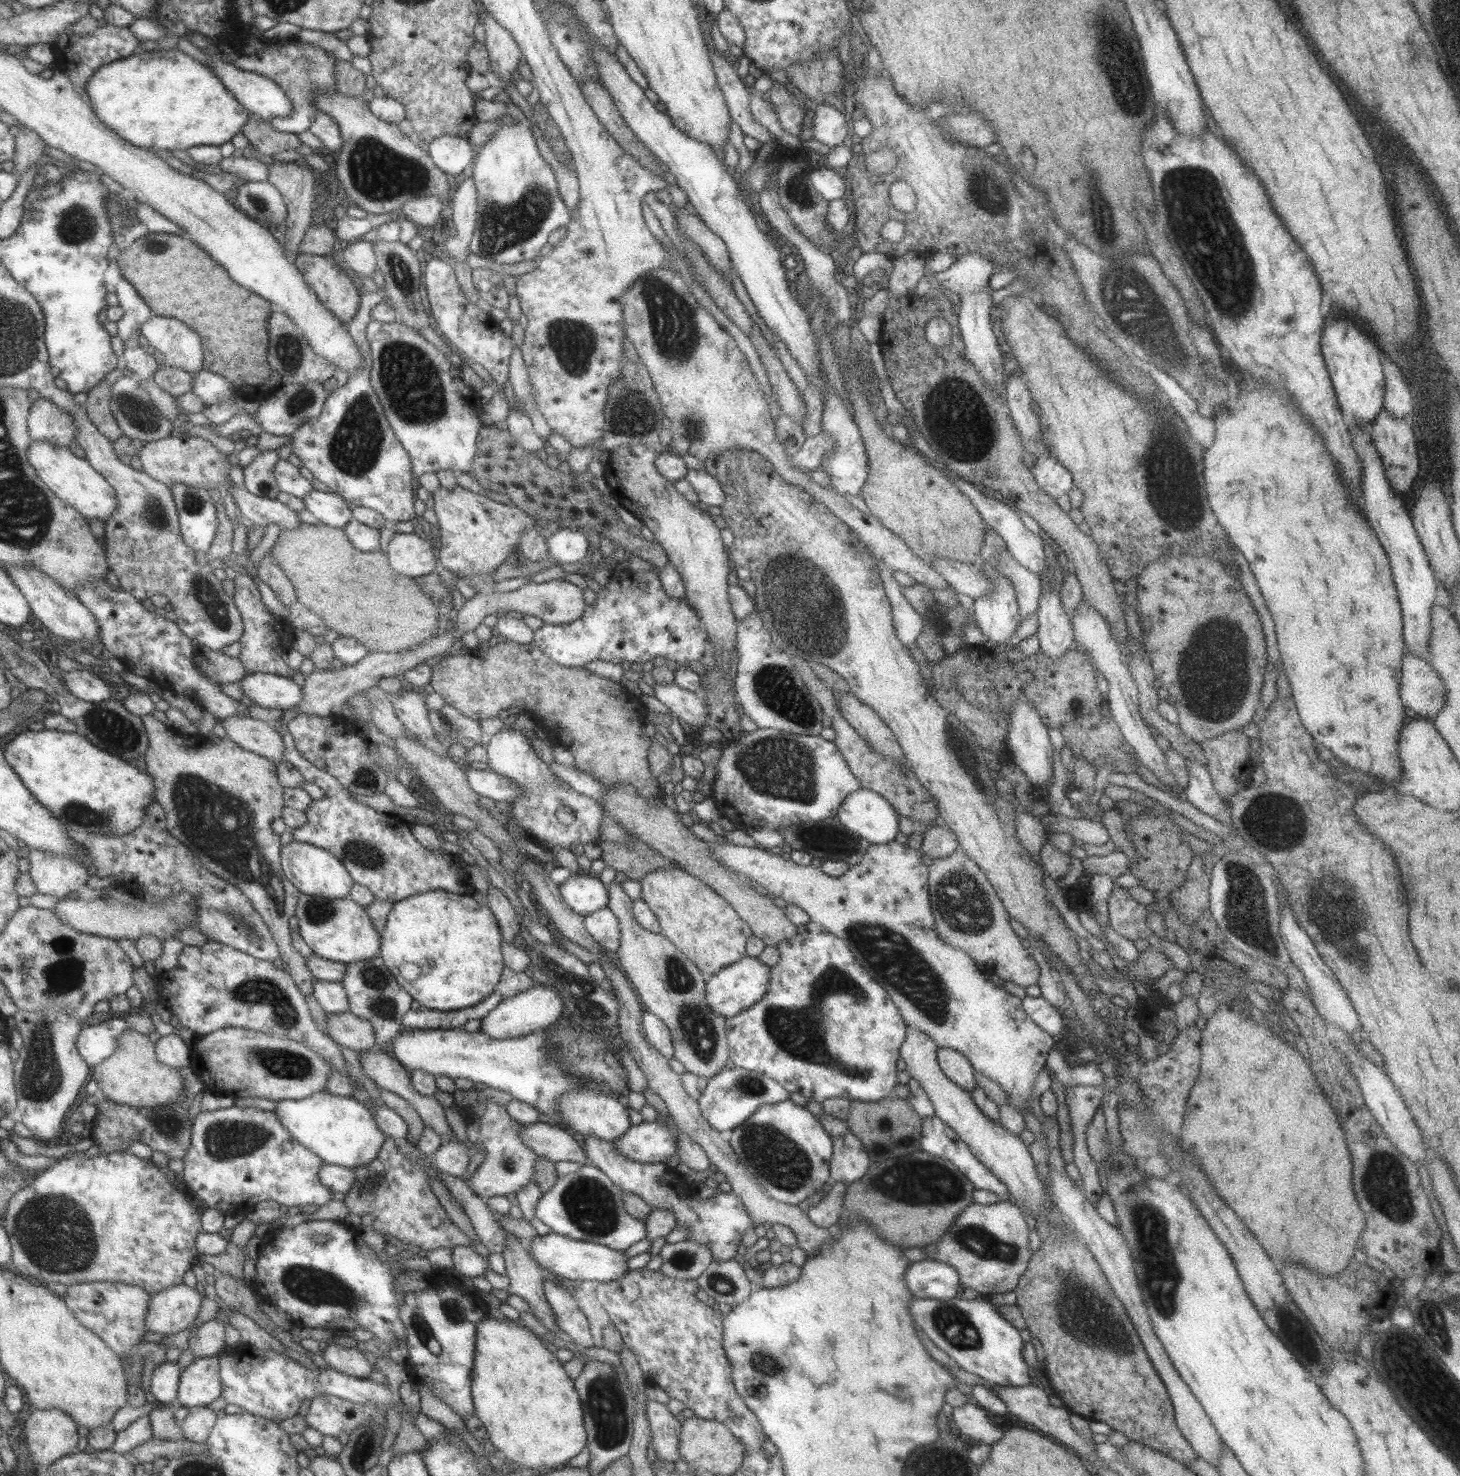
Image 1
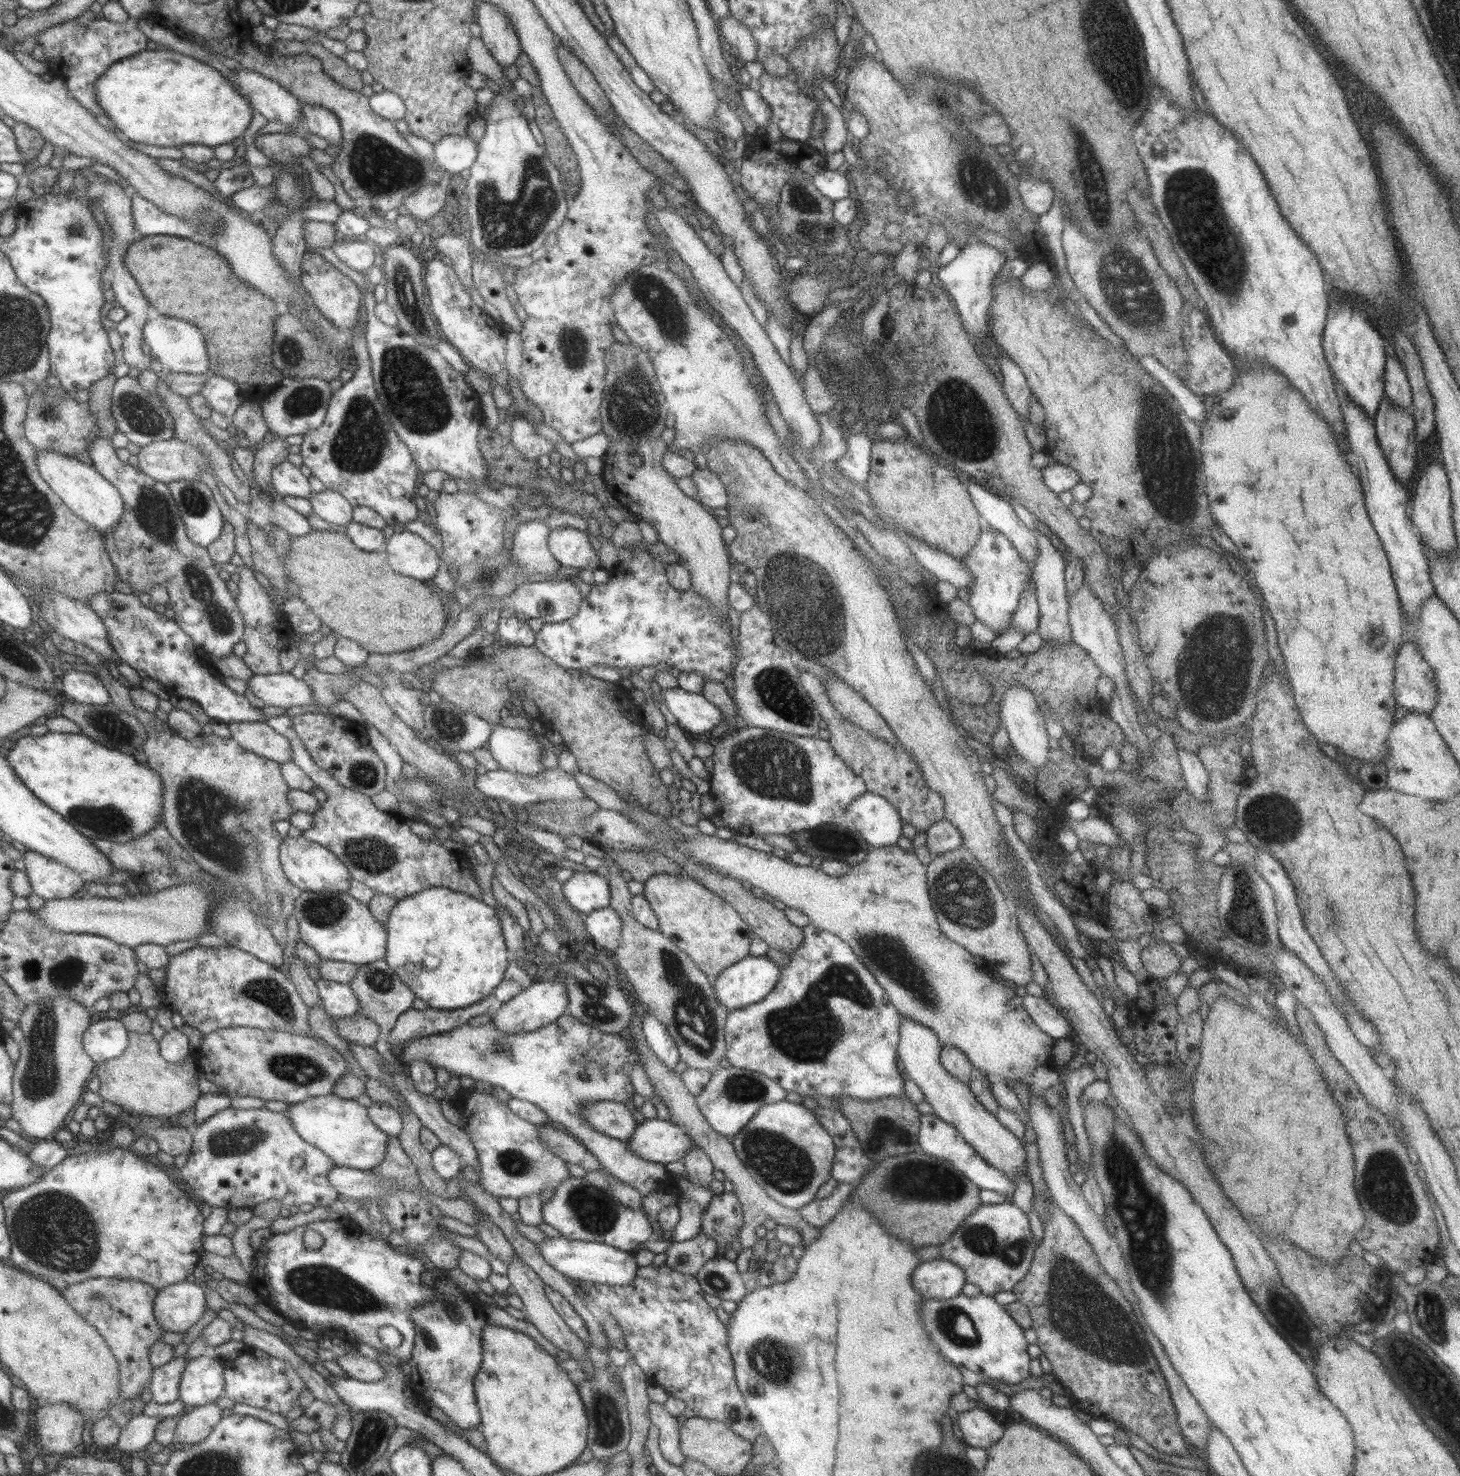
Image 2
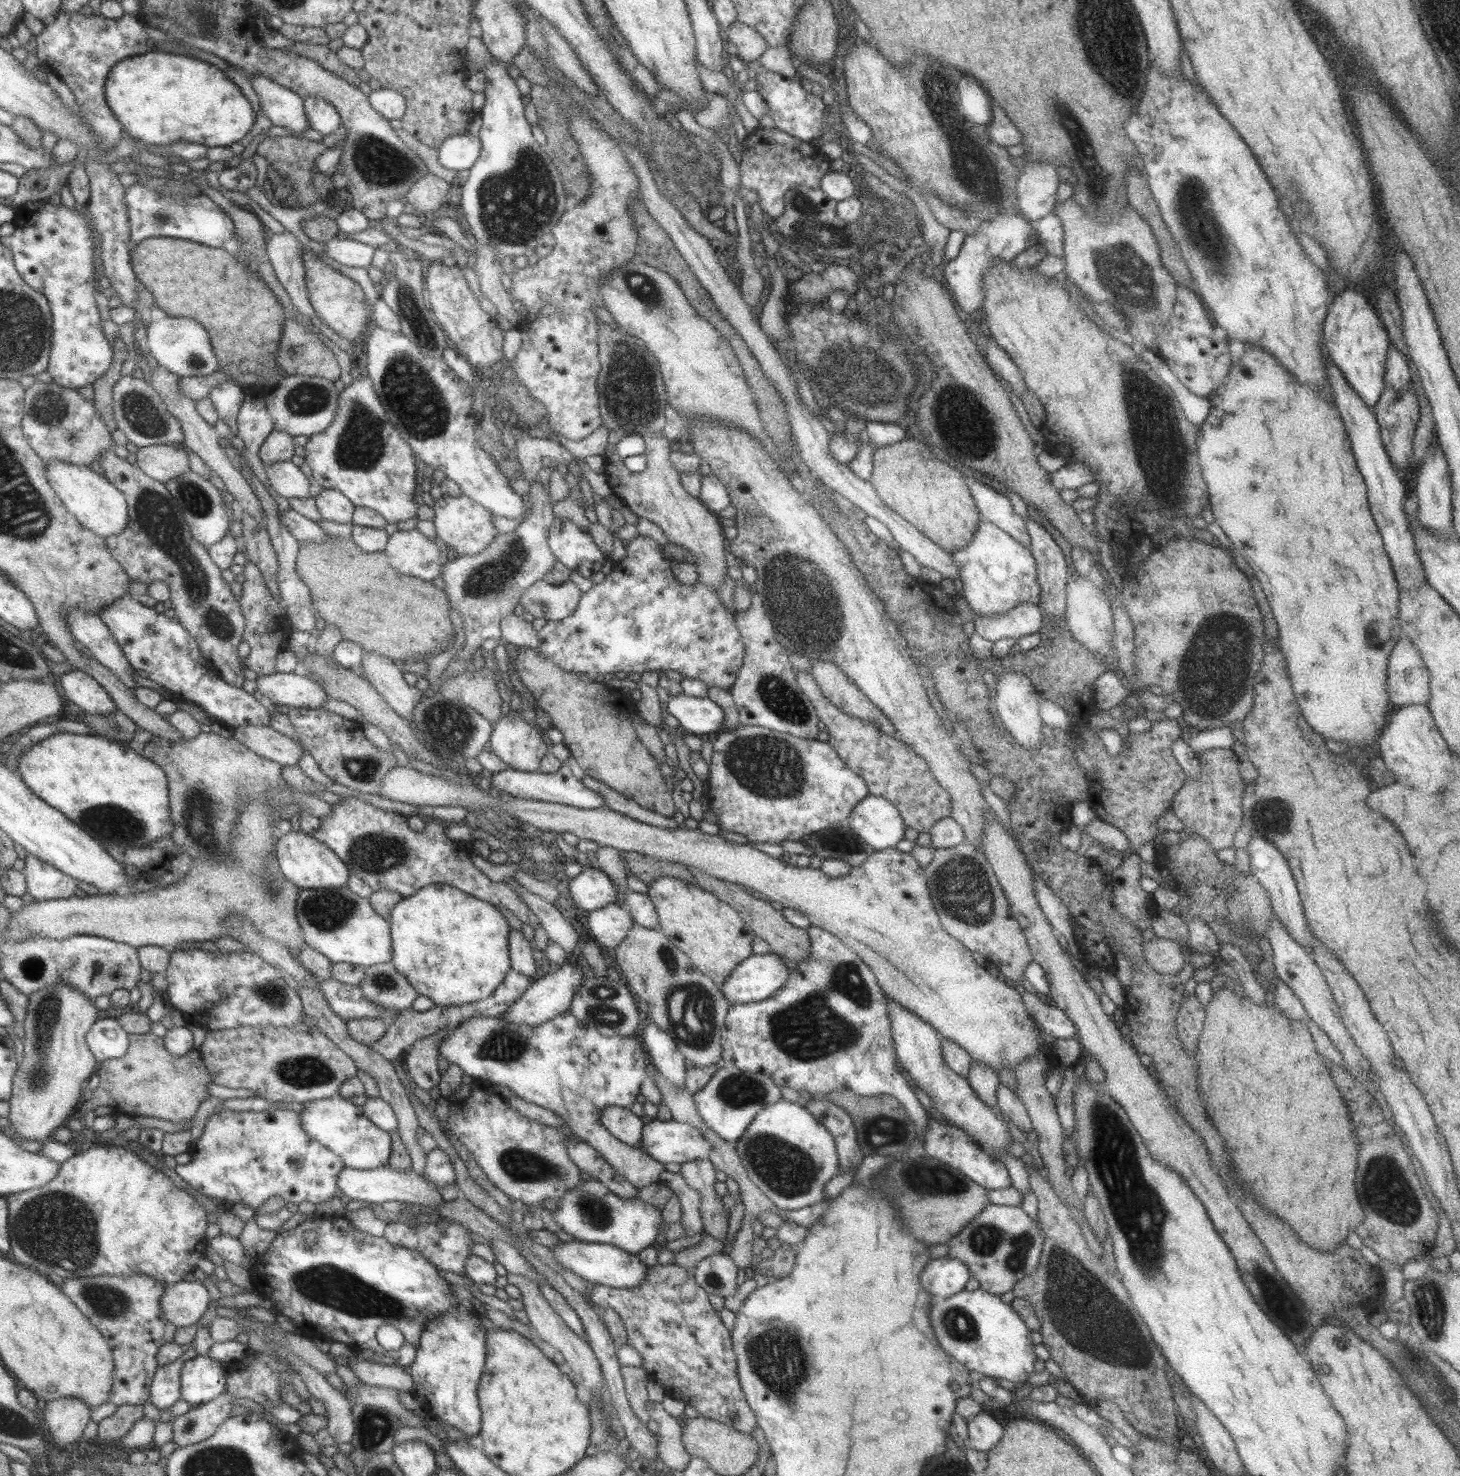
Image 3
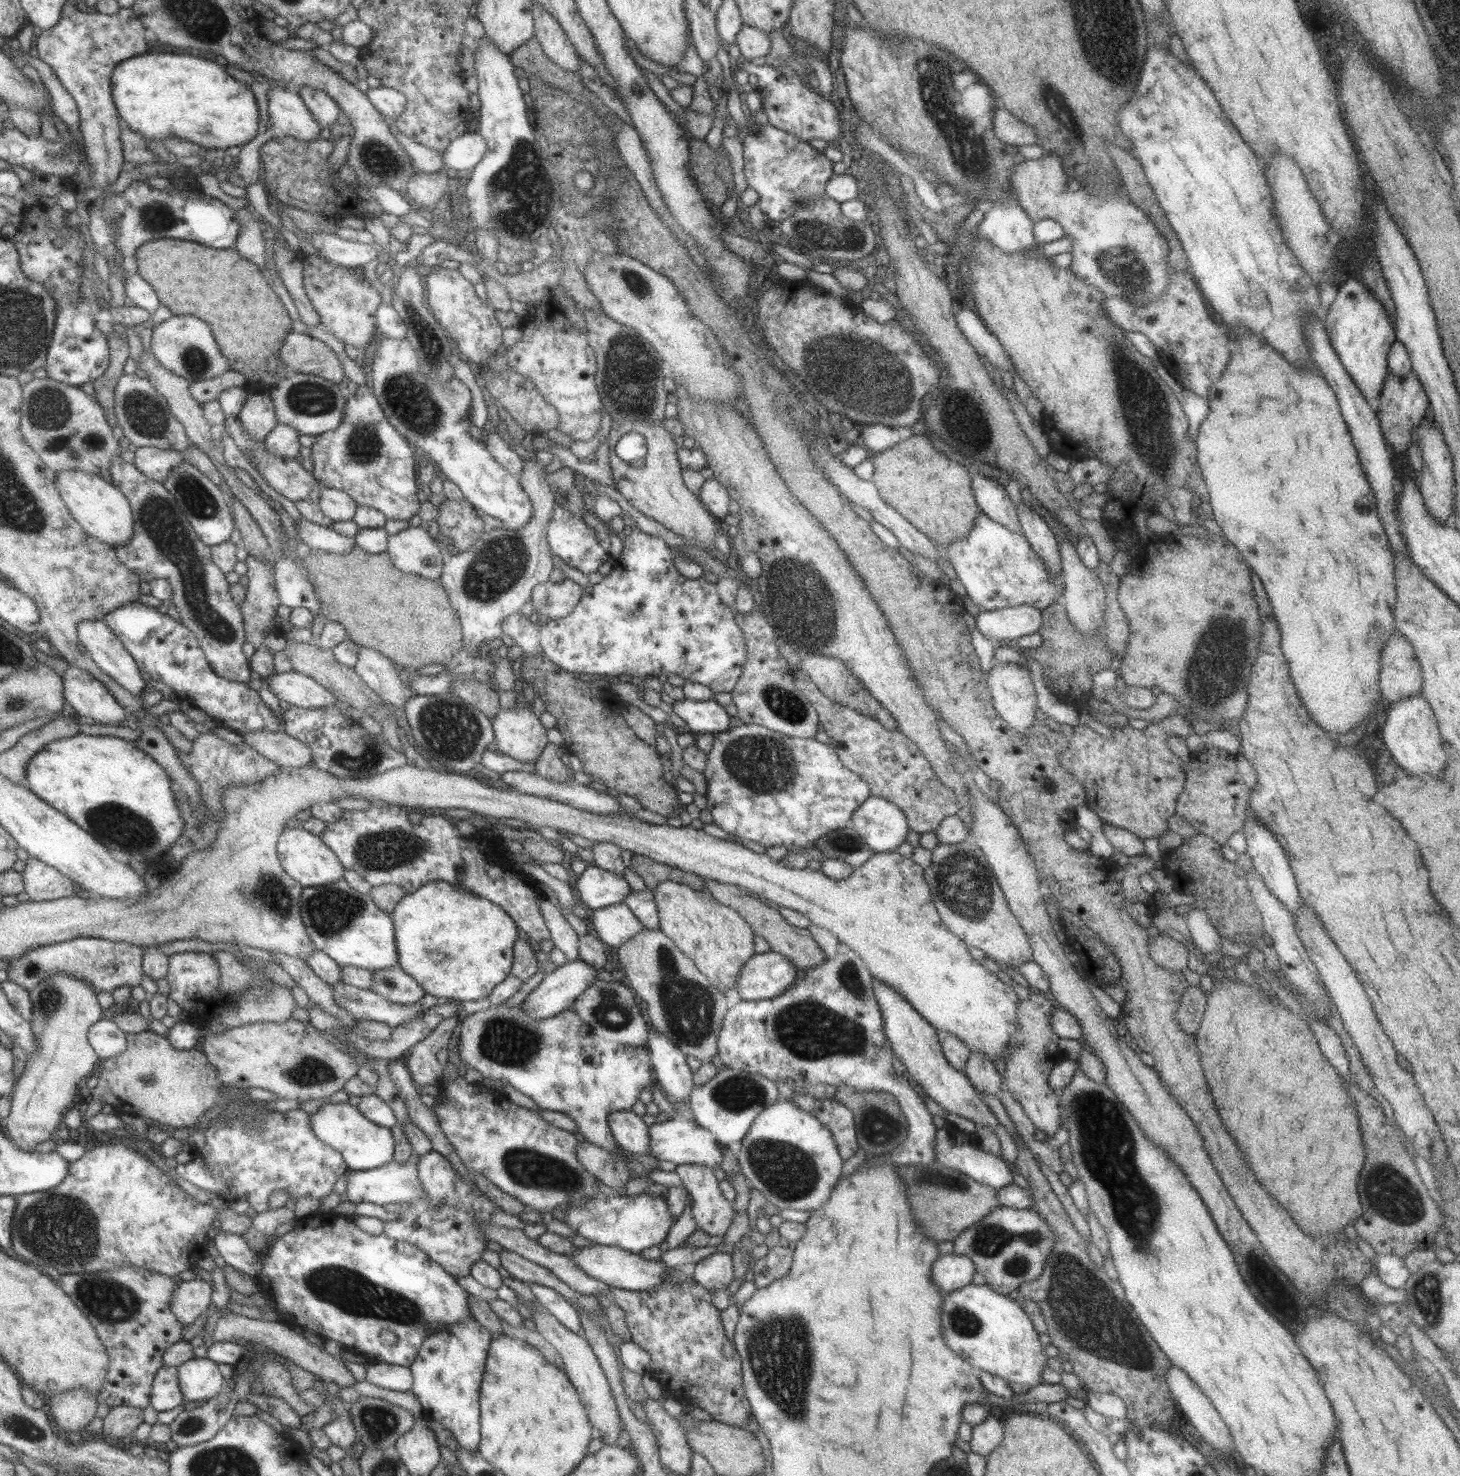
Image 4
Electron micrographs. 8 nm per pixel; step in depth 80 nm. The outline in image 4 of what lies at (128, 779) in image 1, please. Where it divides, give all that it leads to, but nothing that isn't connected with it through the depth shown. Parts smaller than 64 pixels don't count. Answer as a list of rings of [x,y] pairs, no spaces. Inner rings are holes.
[[[83,733],[76,734],[67,738],[60,738],[54,740],[48,745],[45,745],[43,750],[40,750],[27,765],[28,784],[30,789],[38,794],[42,799],[45,799],[51,806],[57,807],[57,810],[64,812],[69,818],[73,819],[78,826],[81,826],[84,830],[87,830],[90,834],[93,834],[97,840],[105,843],[105,846],[109,847],[114,857],[125,864],[135,864],[135,862],[143,862],[147,864],[151,860],[161,858],[163,852],[167,852],[168,848],[175,842],[176,838],[181,836],[181,830],[184,829],[183,818],[180,817],[180,810],[177,810],[176,799],[173,798],[171,784],[167,772],[160,762],[157,762],[156,758],[153,758],[150,754],[147,754],[142,748],[139,749],[134,745],[133,741],[127,741],[123,738],[118,738],[110,735],[87,735]]]

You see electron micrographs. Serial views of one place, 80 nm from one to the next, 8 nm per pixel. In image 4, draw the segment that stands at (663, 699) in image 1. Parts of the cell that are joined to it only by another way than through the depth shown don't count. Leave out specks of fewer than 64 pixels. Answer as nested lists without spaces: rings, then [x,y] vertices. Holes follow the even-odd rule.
[[[683,698],[672,704],[672,712],[681,718],[693,735],[720,733],[735,724],[714,700],[695,701]]]

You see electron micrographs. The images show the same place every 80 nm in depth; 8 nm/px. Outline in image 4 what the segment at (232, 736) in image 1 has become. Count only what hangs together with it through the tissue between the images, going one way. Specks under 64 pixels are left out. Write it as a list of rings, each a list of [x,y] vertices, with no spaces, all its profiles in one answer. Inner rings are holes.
[[[252,730],[238,733],[243,743],[278,767],[299,768],[312,760],[310,750],[283,730]]]

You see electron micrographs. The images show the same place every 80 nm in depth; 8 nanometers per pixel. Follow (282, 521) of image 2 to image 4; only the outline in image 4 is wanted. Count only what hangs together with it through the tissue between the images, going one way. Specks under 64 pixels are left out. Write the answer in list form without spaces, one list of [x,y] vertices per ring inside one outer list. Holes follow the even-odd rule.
[[[300,517],[294,522],[294,530],[301,543],[311,550],[323,550],[331,554],[347,554],[355,546],[354,538],[335,533],[329,526],[321,526]]]

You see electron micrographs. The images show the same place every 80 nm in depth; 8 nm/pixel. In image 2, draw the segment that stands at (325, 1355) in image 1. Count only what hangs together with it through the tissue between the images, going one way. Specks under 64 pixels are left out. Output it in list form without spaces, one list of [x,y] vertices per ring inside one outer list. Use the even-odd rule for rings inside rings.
[[[357,1350],[347,1353],[335,1351],[335,1362],[346,1372],[347,1377],[355,1380],[375,1382],[385,1376],[383,1365],[363,1357]]]

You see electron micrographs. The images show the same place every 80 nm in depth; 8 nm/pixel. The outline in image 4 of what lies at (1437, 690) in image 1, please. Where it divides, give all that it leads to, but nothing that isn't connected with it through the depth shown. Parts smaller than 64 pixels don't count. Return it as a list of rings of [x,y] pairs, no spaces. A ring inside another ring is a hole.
[[[1396,630],[1386,640],[1380,656],[1380,696],[1387,702],[1397,702],[1408,696],[1420,696],[1421,665],[1411,643]]]

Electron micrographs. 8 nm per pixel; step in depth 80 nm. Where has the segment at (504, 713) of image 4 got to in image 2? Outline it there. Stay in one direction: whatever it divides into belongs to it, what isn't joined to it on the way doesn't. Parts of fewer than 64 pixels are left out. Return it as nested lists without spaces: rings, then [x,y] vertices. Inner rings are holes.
[[[509,721],[493,726],[485,747],[499,770],[535,776],[546,769],[540,759],[540,748],[543,746],[530,734],[530,730],[514,728]]]

